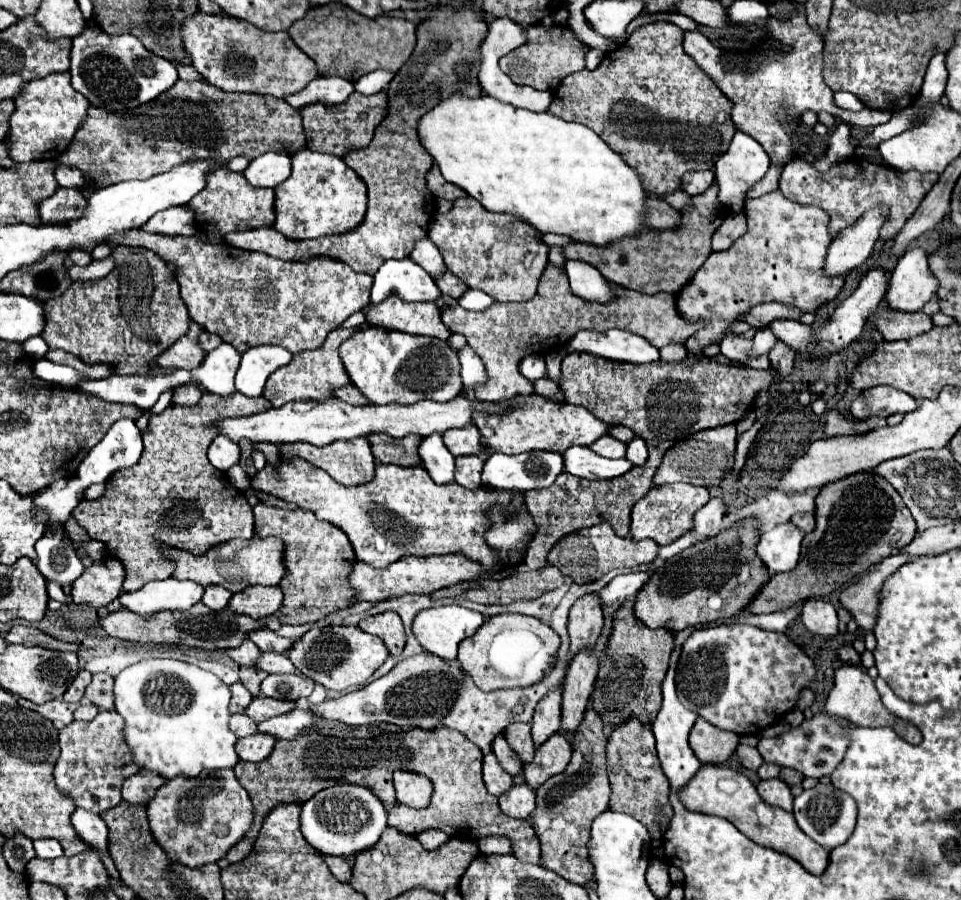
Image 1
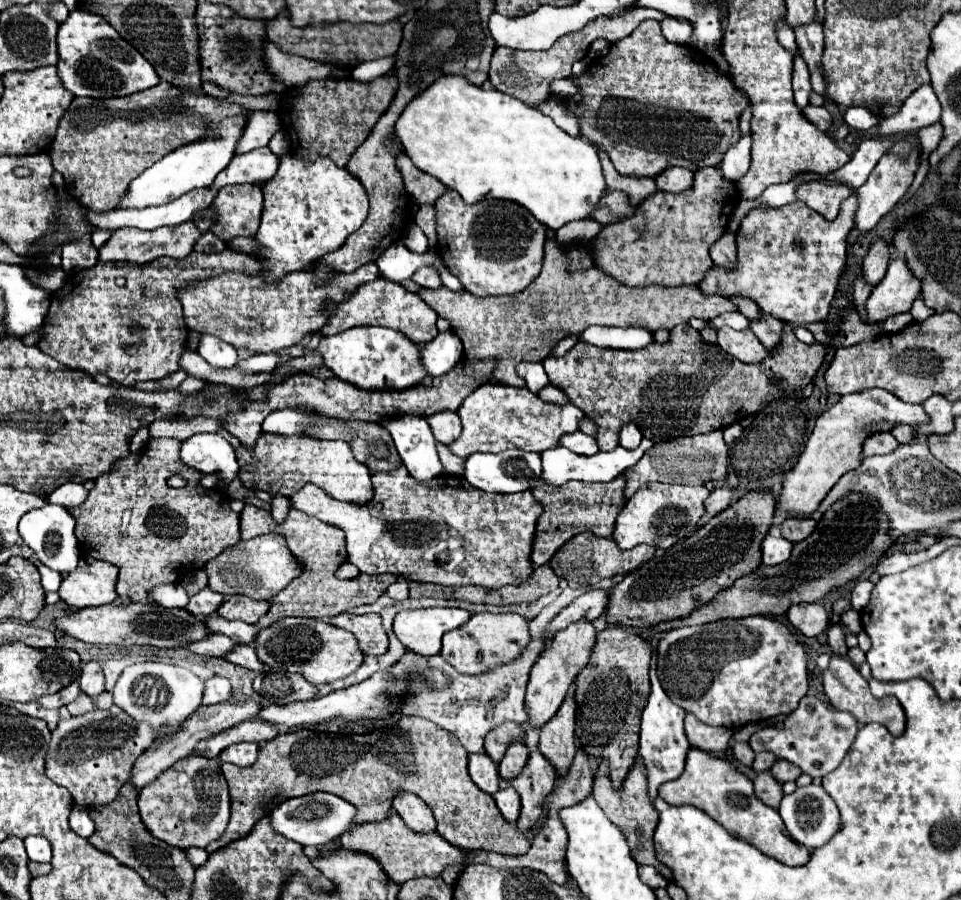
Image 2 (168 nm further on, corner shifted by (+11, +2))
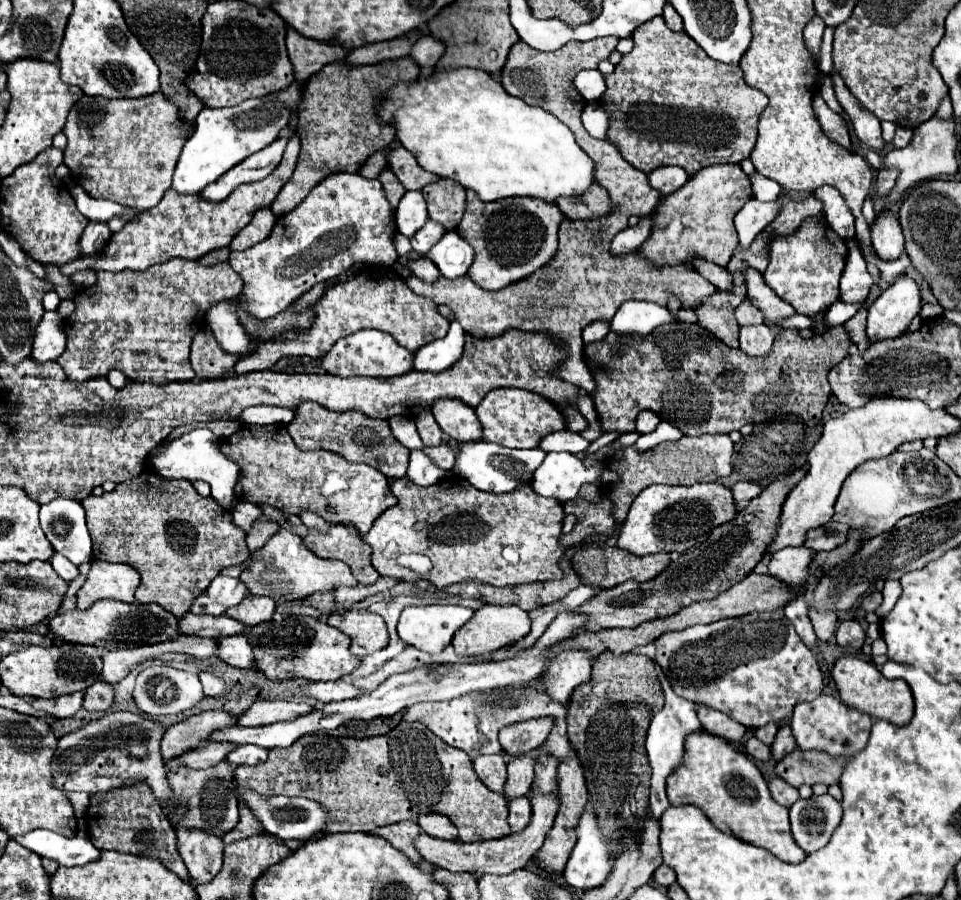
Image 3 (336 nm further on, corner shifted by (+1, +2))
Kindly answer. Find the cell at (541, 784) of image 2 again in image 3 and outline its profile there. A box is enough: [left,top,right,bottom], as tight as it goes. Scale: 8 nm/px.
[416,786,558,874]

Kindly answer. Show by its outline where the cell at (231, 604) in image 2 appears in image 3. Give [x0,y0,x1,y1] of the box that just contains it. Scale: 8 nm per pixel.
[226,594,276,626]

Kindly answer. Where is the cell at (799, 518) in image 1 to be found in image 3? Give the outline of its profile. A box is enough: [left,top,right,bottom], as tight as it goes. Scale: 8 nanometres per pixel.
[804,522,850,550]

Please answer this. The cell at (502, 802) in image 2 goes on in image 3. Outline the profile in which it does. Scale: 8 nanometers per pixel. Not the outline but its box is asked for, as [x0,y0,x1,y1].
[508,796,532,832]

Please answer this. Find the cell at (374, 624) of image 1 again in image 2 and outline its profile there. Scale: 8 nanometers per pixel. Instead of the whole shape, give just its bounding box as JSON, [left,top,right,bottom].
[330,612,388,656]

